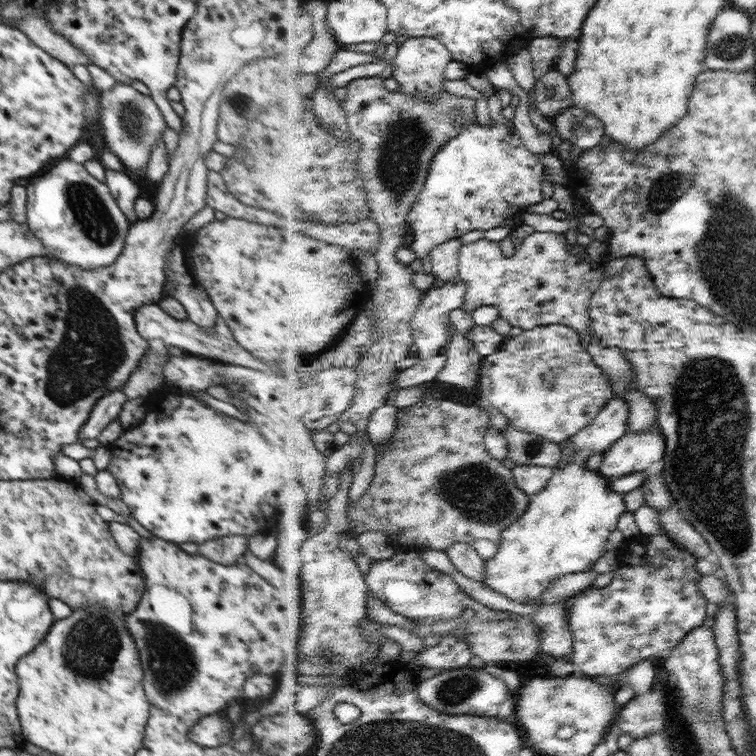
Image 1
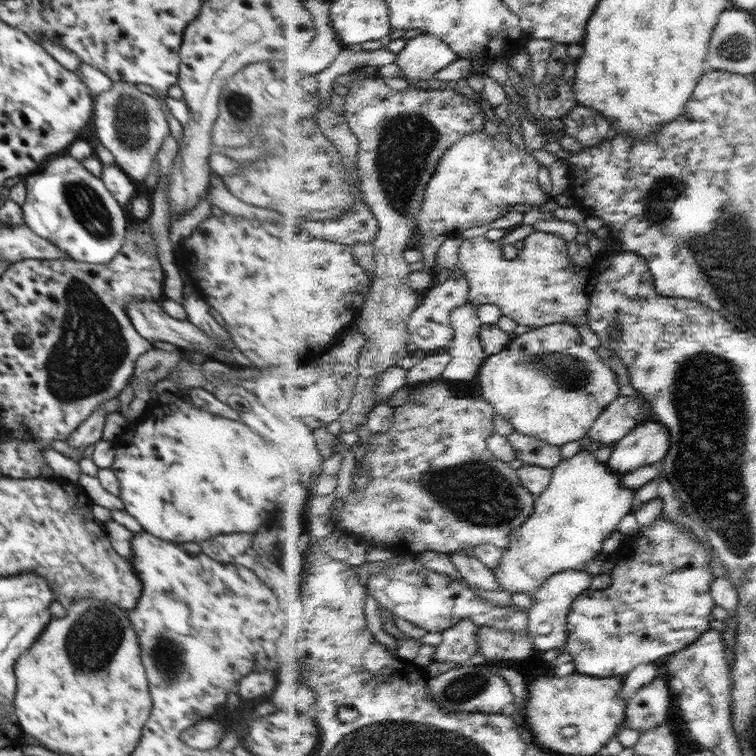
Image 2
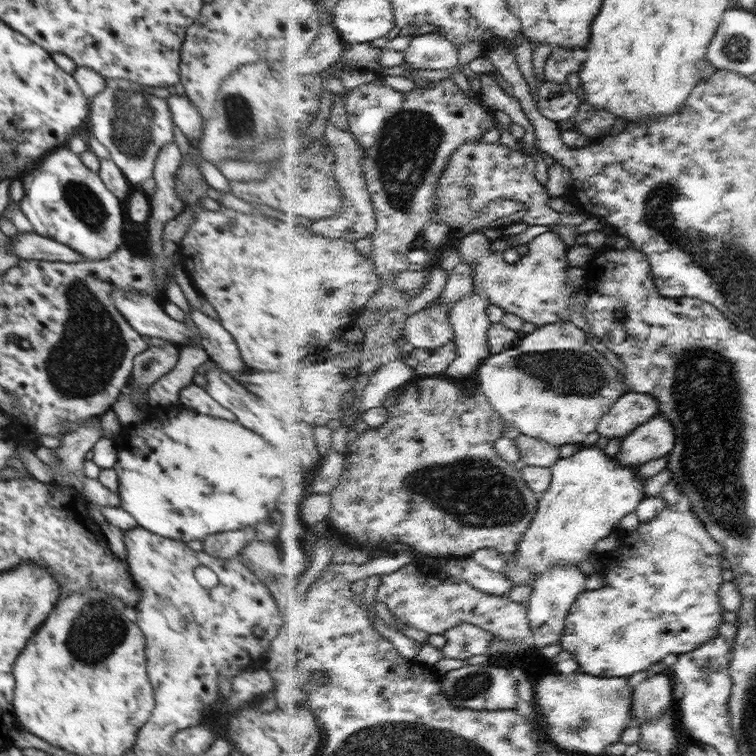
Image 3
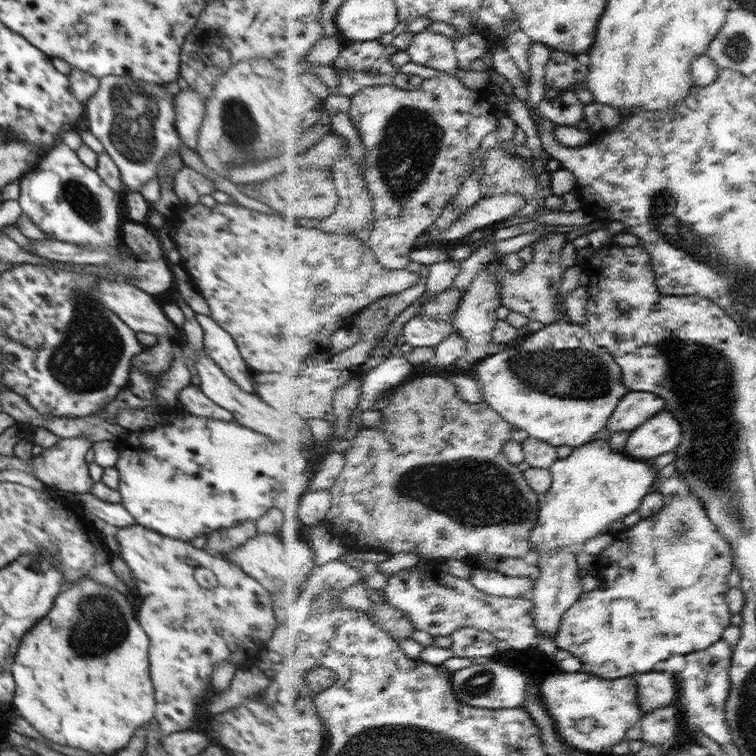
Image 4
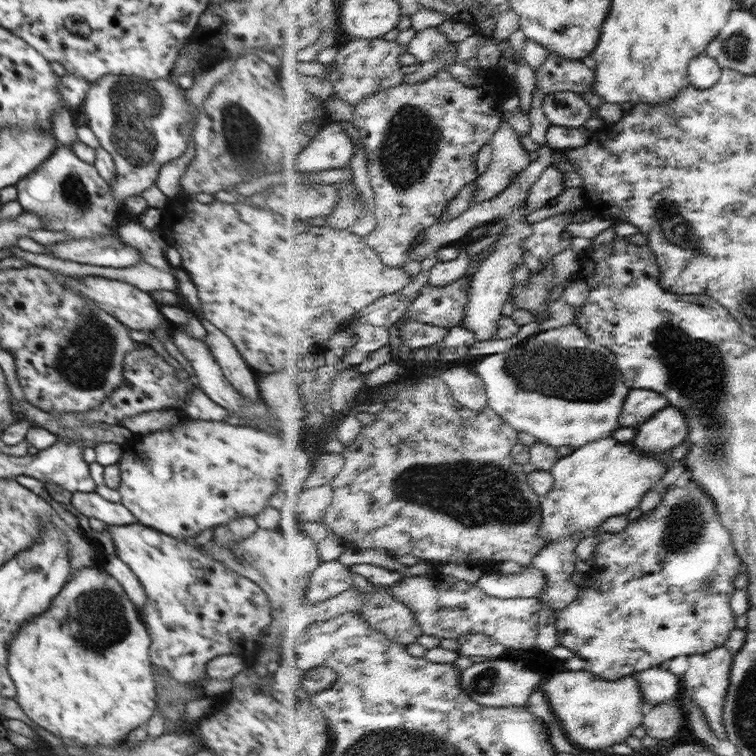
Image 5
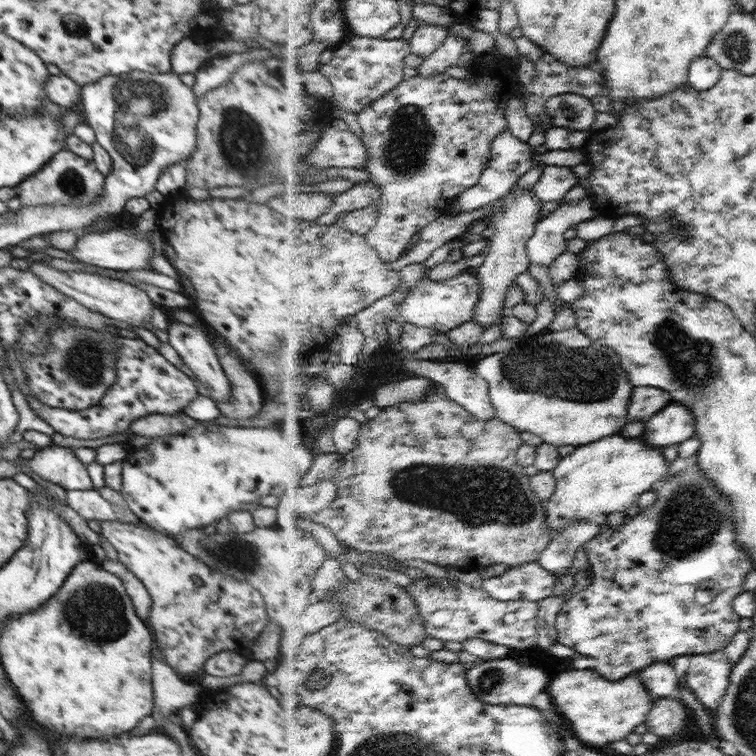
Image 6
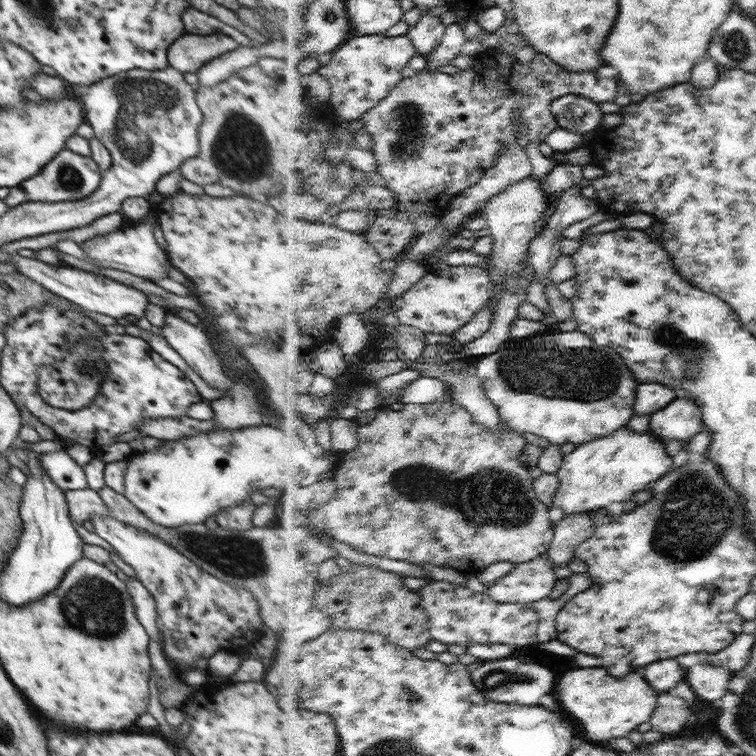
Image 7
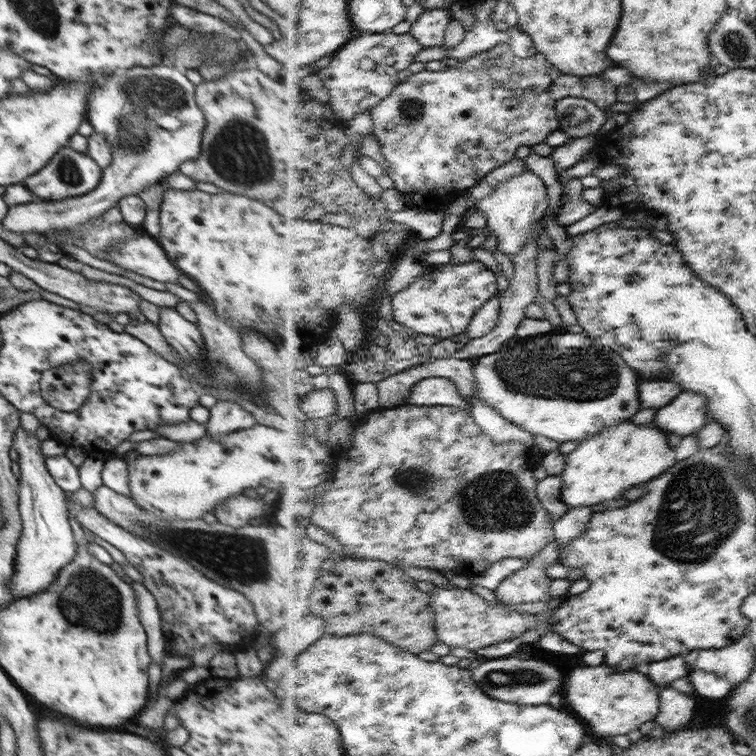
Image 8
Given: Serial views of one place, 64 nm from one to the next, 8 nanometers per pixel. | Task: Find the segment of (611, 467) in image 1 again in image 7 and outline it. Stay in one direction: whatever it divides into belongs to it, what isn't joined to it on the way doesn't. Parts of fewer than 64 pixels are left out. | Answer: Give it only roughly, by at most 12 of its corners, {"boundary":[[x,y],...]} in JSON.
{"boundary":[[688,397],[651,415],[649,429],[666,443],[705,429],[702,407]]}

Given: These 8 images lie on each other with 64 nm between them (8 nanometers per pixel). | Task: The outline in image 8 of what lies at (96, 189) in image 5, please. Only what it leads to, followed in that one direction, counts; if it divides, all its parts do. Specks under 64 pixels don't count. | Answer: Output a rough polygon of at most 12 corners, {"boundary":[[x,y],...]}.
{"boundary":[[66,146],[22,183],[42,201],[88,194],[103,168]]}

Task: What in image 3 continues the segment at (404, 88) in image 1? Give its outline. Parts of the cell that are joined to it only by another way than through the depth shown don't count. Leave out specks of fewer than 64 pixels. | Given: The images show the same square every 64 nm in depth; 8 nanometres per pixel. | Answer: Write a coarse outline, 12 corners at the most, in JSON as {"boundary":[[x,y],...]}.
{"boundary":[[440,32],[414,36],[405,63],[456,68],[460,50]]}

